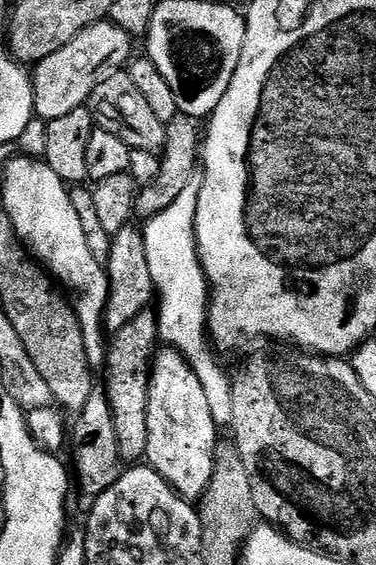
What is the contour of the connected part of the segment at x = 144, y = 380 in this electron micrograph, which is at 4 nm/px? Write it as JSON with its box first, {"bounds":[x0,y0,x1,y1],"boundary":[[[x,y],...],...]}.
{"bounds":[105,309,160,465],"boundary":[[[144,309],[125,329],[114,332],[107,349],[107,383],[105,390],[113,409],[113,423],[117,425],[117,447],[124,464],[135,465],[147,454],[149,445],[149,385],[151,364],[160,346],[159,320],[156,312]]]}

